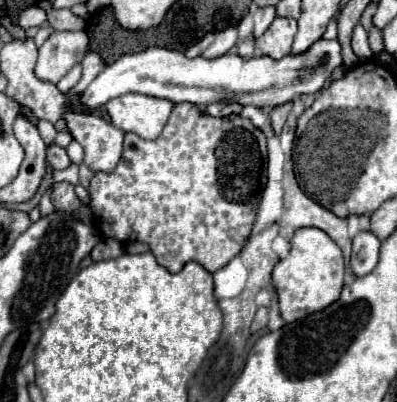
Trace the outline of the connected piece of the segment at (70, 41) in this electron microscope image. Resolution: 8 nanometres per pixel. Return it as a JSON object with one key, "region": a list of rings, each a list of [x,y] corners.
{"region":[[[55,31],[39,49],[39,61],[35,67],[37,77],[57,83],[85,57],[87,43],[89,39],[85,31]]]}

